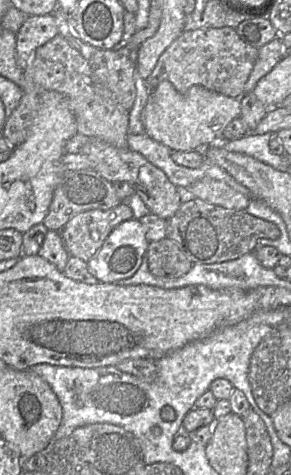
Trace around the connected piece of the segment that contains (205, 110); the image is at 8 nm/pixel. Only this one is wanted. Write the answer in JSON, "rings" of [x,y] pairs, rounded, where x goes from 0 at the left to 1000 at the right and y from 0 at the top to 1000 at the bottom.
{"rings":[[[557,171],[512,198],[485,253],[495,280],[515,291],[591,318],[632,320],[759,299],[773,267],[825,240],[825,206],[784,204],[694,181],[660,181],[622,196],[581,171]]]}

